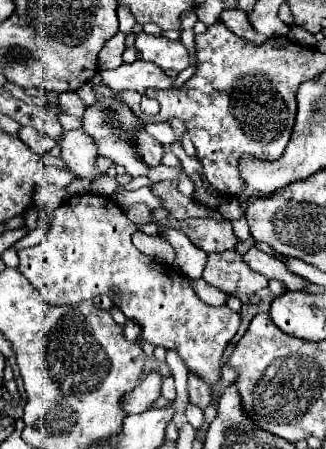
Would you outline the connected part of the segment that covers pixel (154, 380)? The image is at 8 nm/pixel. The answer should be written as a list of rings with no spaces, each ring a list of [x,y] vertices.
[[[149,374],[145,380],[141,380],[137,384],[137,388],[133,388],[131,392],[125,394],[121,408],[127,414],[141,414],[149,408],[153,408],[155,400],[161,396],[161,376],[159,374]]]

